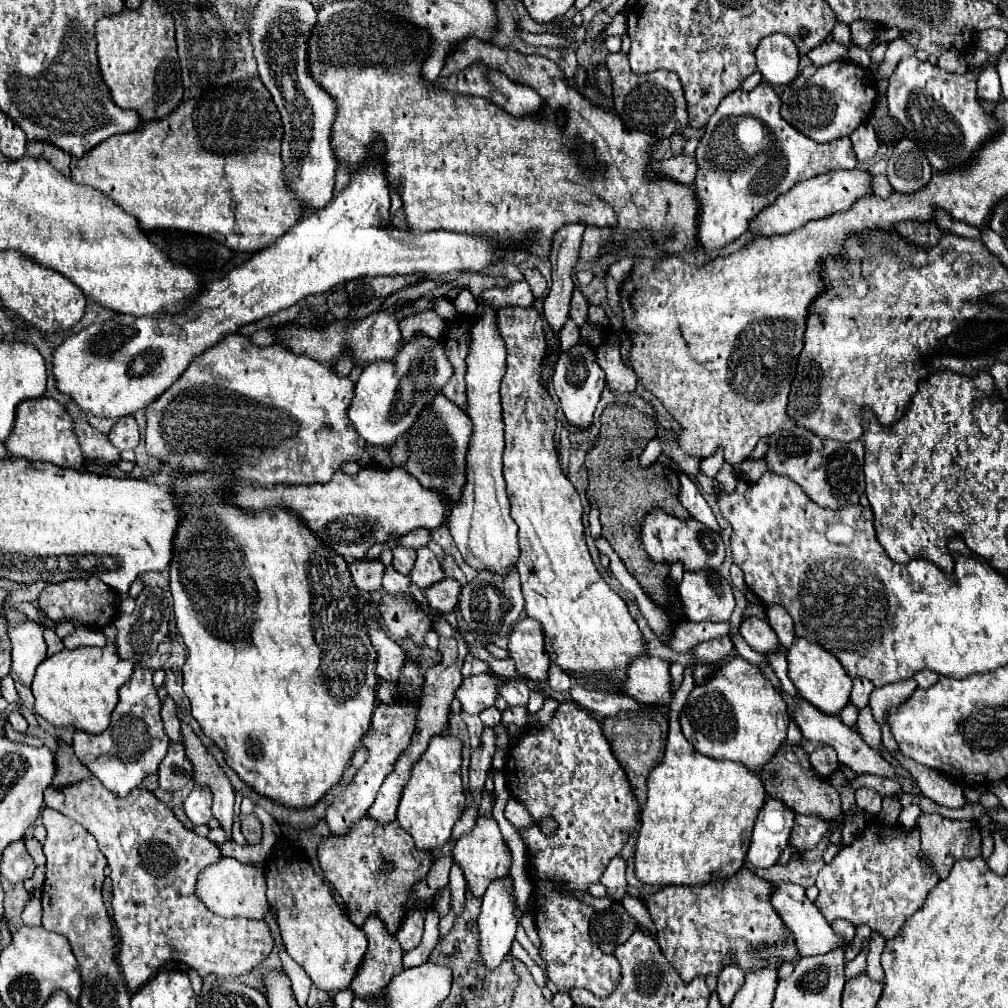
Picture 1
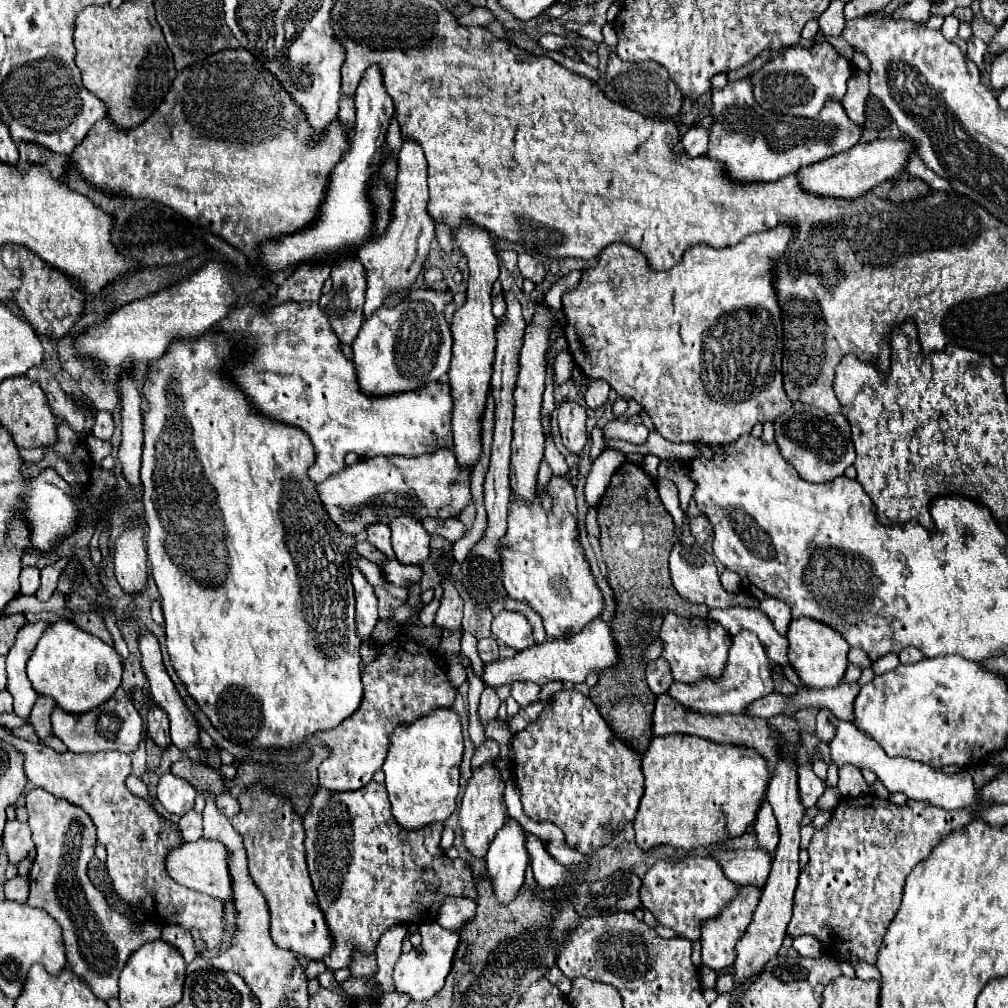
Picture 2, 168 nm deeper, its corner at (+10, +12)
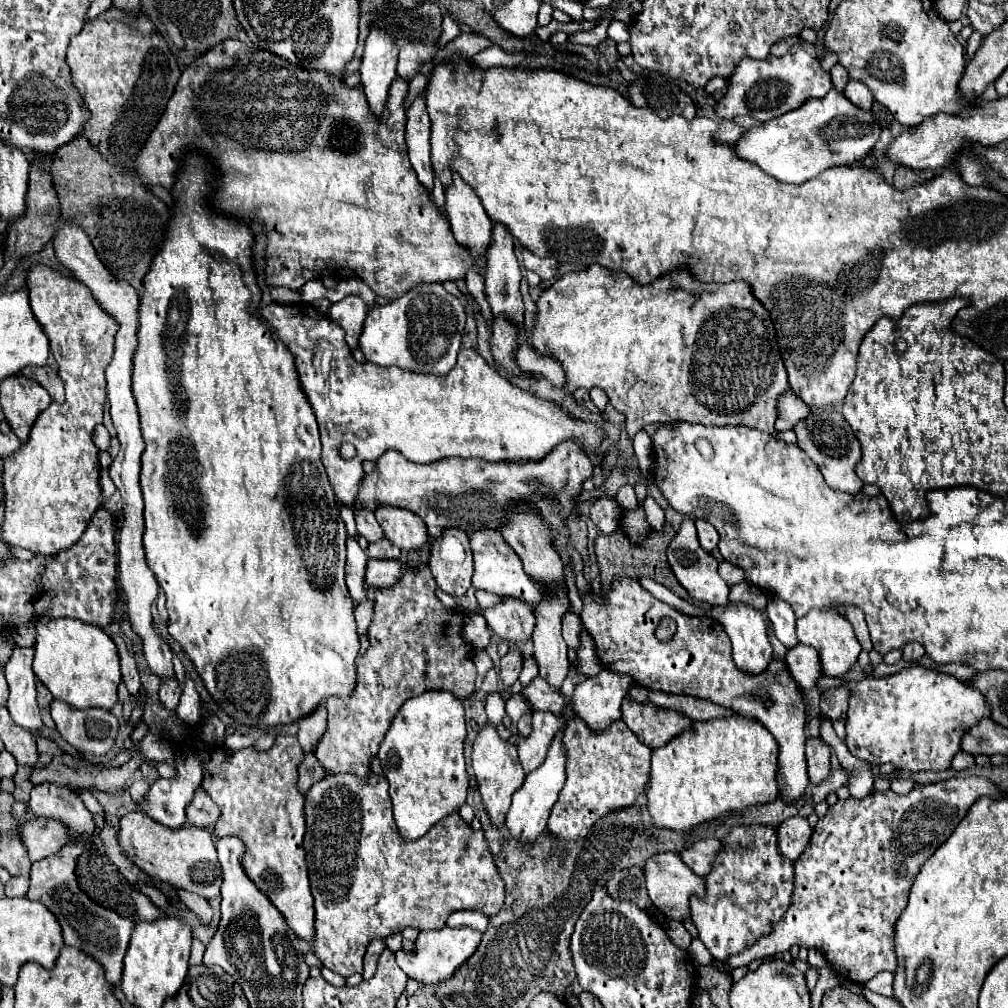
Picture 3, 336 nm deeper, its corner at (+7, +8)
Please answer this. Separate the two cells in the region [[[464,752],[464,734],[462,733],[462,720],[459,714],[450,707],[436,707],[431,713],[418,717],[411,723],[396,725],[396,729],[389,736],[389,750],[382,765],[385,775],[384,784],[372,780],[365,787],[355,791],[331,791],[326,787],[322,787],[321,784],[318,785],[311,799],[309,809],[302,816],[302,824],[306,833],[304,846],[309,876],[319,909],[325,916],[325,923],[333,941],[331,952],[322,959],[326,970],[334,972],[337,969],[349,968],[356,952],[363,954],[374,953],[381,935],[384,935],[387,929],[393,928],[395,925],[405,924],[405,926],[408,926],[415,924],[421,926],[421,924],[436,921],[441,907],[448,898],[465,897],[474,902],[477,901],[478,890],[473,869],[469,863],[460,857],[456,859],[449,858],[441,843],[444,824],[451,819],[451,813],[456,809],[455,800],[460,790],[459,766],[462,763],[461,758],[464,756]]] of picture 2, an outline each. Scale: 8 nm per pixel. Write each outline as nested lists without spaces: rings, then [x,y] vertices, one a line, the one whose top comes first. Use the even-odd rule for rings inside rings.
[[[436,707],[431,713],[418,717],[411,723],[396,725],[396,729],[389,736],[389,750],[382,770],[385,775],[384,785],[388,792],[390,810],[399,826],[407,831],[415,831],[436,821],[447,823],[451,819],[460,790],[459,766],[464,752],[462,720],[459,714],[450,707]]]
[[[372,780],[368,785],[365,785],[365,787],[361,787],[361,789],[355,791],[331,791],[319,784],[315,794],[313,794],[309,809],[307,809],[302,816],[302,824],[306,833],[304,846],[309,876],[315,896],[317,897],[319,909],[321,909],[323,916],[325,916],[325,923],[333,941],[331,952],[322,959],[326,970],[334,972],[337,971],[337,969],[349,968],[356,952],[361,952],[363,954],[374,953],[381,935],[384,935],[387,929],[393,928],[395,925],[405,924],[405,926],[408,926],[415,924],[421,926],[421,924],[436,921],[441,907],[448,898],[465,897],[474,902],[477,901],[478,890],[473,869],[470,867],[469,863],[460,857],[456,859],[449,858],[448,855],[446,855],[446,850],[442,848],[442,831],[445,823],[436,821],[433,824],[425,825],[425,827],[415,831],[403,829],[403,827],[399,826],[399,823],[395,821],[395,818],[393,818],[393,814],[390,810],[387,788],[384,784]]]

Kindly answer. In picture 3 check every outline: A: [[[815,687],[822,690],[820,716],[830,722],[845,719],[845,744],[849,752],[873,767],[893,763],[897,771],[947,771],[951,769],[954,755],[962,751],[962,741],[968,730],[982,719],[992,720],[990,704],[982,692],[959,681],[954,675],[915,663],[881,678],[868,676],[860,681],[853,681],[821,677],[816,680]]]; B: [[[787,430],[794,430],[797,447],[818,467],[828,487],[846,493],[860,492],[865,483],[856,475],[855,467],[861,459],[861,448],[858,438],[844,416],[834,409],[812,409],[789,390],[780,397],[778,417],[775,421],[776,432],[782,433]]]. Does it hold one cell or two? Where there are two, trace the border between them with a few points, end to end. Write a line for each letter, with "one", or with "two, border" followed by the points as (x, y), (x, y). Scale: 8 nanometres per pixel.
A: two, border (822, 692), (827, 688), (837, 685), (843, 685), (848, 690), (848, 706), (845, 718)
B: two, border (812, 409), (802, 418), (793, 429)

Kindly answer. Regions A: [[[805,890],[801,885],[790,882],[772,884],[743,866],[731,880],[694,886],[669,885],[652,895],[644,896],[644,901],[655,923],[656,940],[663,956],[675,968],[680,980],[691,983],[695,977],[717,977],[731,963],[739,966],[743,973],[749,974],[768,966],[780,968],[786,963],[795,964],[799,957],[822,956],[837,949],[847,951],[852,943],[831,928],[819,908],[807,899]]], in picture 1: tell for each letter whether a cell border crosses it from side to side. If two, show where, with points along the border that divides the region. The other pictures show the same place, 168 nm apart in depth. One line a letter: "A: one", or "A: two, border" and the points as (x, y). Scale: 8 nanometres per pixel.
A: two, border (774, 884), (770, 902), (794, 936), (799, 956)

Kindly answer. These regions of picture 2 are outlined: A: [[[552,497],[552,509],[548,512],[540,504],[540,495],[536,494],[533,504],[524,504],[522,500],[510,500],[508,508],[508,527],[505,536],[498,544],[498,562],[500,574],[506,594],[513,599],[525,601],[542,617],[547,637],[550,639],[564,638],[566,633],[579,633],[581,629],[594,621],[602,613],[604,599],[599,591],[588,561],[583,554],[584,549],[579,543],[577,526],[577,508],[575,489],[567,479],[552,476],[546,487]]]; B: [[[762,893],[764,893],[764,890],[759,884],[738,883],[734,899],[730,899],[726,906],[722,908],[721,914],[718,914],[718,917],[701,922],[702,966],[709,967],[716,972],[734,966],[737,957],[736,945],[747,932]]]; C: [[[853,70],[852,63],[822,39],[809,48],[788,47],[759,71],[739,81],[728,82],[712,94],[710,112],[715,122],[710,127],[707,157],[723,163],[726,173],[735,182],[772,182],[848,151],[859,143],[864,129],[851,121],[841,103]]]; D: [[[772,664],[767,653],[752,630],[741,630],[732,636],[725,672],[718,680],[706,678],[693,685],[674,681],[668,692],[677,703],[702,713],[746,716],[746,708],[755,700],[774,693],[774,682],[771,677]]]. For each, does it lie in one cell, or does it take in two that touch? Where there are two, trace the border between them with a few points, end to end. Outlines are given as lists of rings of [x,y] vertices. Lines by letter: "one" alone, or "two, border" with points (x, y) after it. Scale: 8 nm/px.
A: one
B: one
C: two, border (748, 76), (753, 99), (763, 109), (775, 113), (811, 117), (830, 98), (840, 102)
D: one

